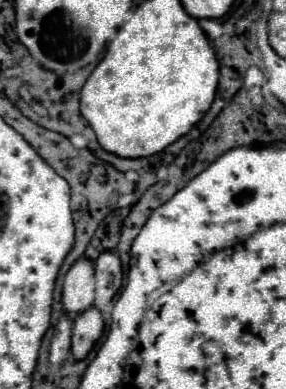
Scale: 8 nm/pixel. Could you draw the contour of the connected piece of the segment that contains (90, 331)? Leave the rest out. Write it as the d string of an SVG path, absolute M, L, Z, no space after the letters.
M89 308L87 312L83 312L75 322L73 322L73 334L71 334L71 352L75 360L83 360L91 348L95 346L95 342L101 338L103 334L103 320L99 310Z

